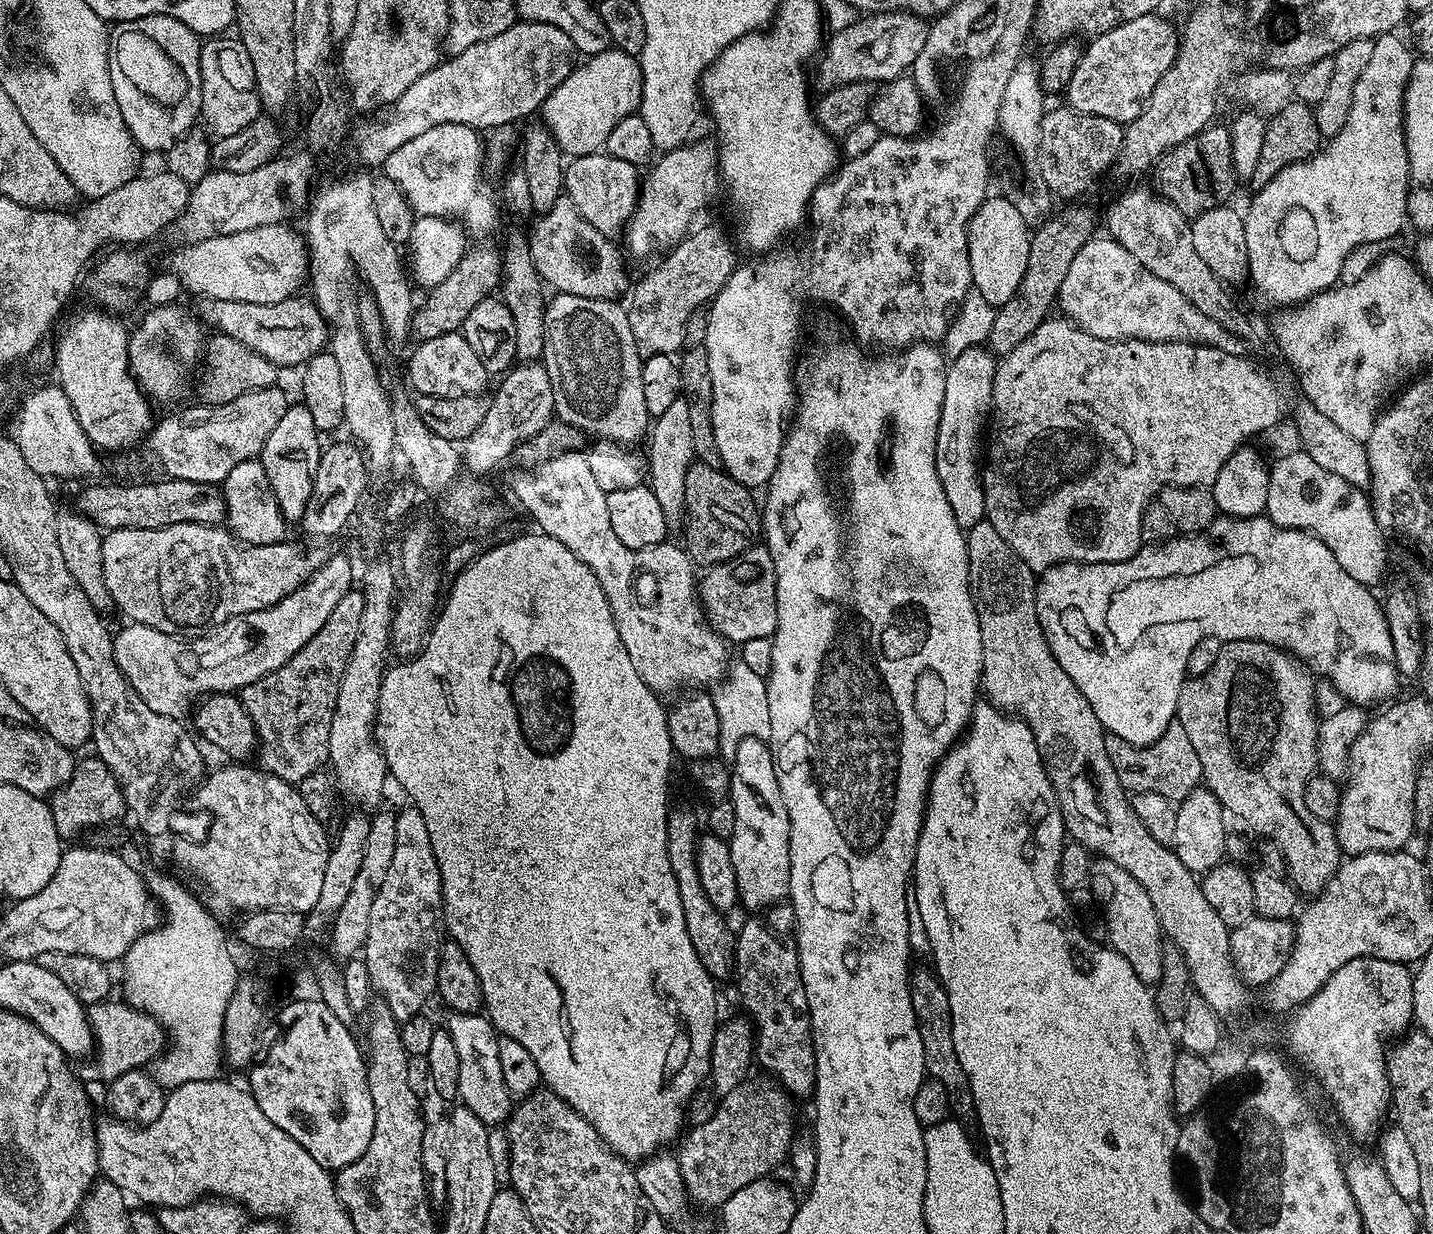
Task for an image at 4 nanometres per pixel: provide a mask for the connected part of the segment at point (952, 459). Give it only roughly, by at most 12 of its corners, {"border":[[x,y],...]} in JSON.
{"border":[[951,357],[936,469],[961,528],[984,515],[997,357]]}

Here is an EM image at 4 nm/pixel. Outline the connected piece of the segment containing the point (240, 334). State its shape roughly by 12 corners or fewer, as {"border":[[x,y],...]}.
{"border":[[297,294],[277,304],[204,298],[217,333],[299,369],[330,340]]}

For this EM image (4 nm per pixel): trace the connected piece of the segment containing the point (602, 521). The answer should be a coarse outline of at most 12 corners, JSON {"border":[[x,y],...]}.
{"border":[[581,451],[512,480],[590,566],[657,694],[708,690],[730,645],[671,542],[622,546]]}

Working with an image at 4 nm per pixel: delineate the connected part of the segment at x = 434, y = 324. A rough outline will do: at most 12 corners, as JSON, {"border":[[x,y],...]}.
{"border":[[490,242],[462,261],[413,311],[409,333],[429,341],[459,331],[502,280]]}

